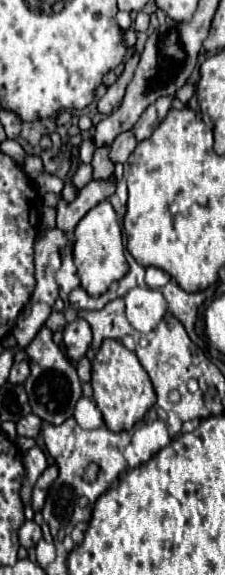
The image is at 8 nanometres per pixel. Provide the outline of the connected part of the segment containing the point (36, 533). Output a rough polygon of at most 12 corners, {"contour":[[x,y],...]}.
{"contour":[[24,522],[20,544],[34,548],[42,538],[36,522]]}

